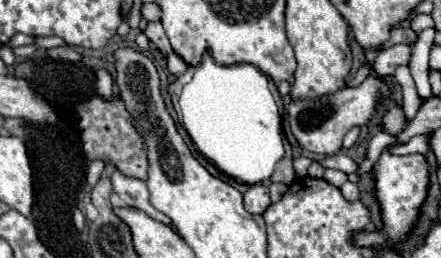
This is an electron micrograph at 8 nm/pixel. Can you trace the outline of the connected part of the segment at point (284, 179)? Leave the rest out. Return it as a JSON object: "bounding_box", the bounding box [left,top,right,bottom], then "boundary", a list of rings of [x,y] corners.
{"bounding_box":[272,150,298,186],"boundary":[[[290,150],[286,152],[286,156],[276,164],[276,170],[274,170],[274,174],[272,174],[272,182],[282,182],[282,184],[286,184],[286,186],[290,186],[294,180],[296,180],[298,176],[296,176],[296,172],[294,172],[294,168],[292,168],[292,156],[290,156]]]}

